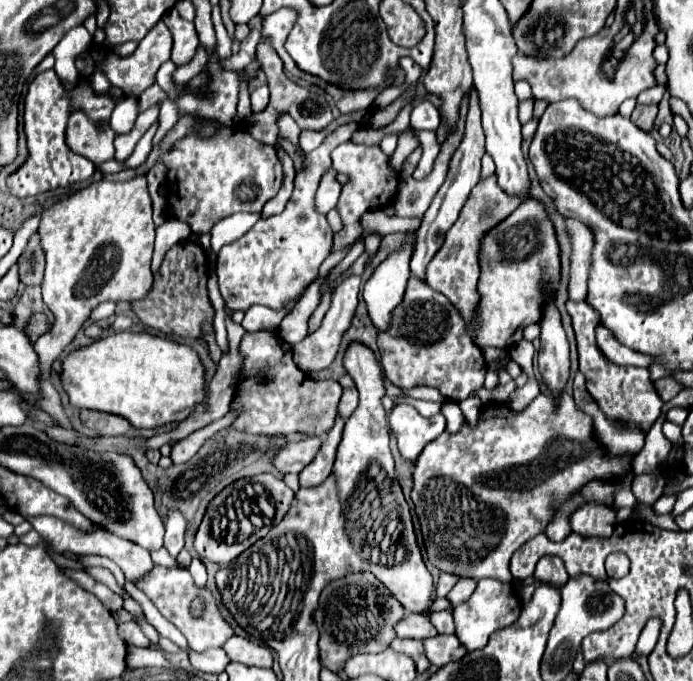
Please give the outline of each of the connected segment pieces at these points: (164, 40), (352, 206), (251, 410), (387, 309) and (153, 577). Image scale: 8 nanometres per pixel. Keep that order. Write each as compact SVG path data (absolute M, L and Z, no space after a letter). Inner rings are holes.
M158 22L138 44L138 48L130 54L130 56L118 56L118 54L108 54L106 62L100 66L100 70L104 72L104 76L108 78L108 82L112 86L122 88L126 96L134 96L138 98L146 88L150 88L156 78L156 70L170 58L170 50L172 50L172 36L168 32L168 28L164 26L164 22Z
M352 140L340 144L332 152L332 168L336 172L344 172L348 176L348 182L342 186L340 200L336 204L336 210L344 222L344 232L342 238L346 240L344 244L350 244L360 236L360 226L358 220L364 212L368 210L378 210L390 204L396 196L398 188L398 178L394 176L394 170L390 168L390 158L378 148L378 146L364 146L364 144L354 144Z
M260 330L254 334L246 334L240 342L240 384L248 386L244 392L236 392L230 410L238 410L236 420L232 422L232 430L248 432L248 434L266 434L266 432L280 432L284 436L290 436L292 432L300 432L306 436L322 436L324 432L332 430L336 422L336 402L340 400L342 386L336 380L314 380L306 372L302 372L292 358L292 346L280 338L276 330Z
M412 244L402 250L392 252L372 274L364 288L364 300L368 304L368 314L378 330L386 330L392 310L402 302L406 280L410 276L410 256Z
M154 566L154 570L148 574L148 578L138 582L138 588L154 602L154 606L160 610L160 614L166 620L170 620L186 636L186 640L194 652L204 652L208 648L220 648L220 646L224 646L224 642L230 636L234 636L234 630L230 628L230 624L218 612L218 606L216 606L216 600L212 598L212 594L206 588L196 588L192 584L192 576L188 570ZM196 598L200 598L204 604L204 610L198 618L190 610L190 604Z

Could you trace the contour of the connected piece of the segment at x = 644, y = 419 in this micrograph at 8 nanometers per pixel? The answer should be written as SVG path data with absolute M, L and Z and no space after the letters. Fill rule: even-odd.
M568 300L566 310L568 310L572 319L572 326L574 326L580 370L586 376L586 390L590 392L590 396L596 400L600 410L610 420L622 422L628 428L638 426L642 430L642 434L648 434L648 430L660 416L664 404L660 396L656 394L656 390L652 388L648 368L616 366L616 364L608 362L604 358L604 354L600 354L600 348L596 346L595 339L595 330L600 324L600 315L596 310L592 310L592 306L588 306L586 302ZM630 380L636 380L636 384L632 384ZM638 380L640 380L640 384L638 384Z

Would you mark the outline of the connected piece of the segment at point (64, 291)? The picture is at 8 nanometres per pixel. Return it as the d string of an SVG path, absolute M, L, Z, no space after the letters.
M136 176L134 180L128 180L128 182L108 182L108 180L92 182L90 186L72 192L70 196L58 200L56 204L52 204L50 208L42 212L40 228L38 228L38 234L42 238L44 258L46 258L42 298L48 310L54 314L54 322L52 322L52 328L34 342L36 352L40 354L40 366L44 370L44 398L40 402L34 402L34 398L26 394L24 398L32 402L36 408L56 418L62 428L72 428L72 426L62 410L58 390L48 380L50 366L62 354L64 346L74 338L78 328L86 322L86 318L98 304L108 302L108 300L132 302L132 298L142 298L144 290L152 286L150 262L152 262L152 250L154 250L154 222L152 222L152 210L148 210L148 206L152 206L152 202L146 190L146 178Z

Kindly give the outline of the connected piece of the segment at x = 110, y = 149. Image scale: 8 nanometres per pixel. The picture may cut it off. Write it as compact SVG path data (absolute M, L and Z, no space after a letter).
M76 112L68 122L66 144L100 166L102 162L114 158L114 136L116 134L112 128L100 132L96 126L92 126L92 122L88 122L88 118L84 118L84 114Z

